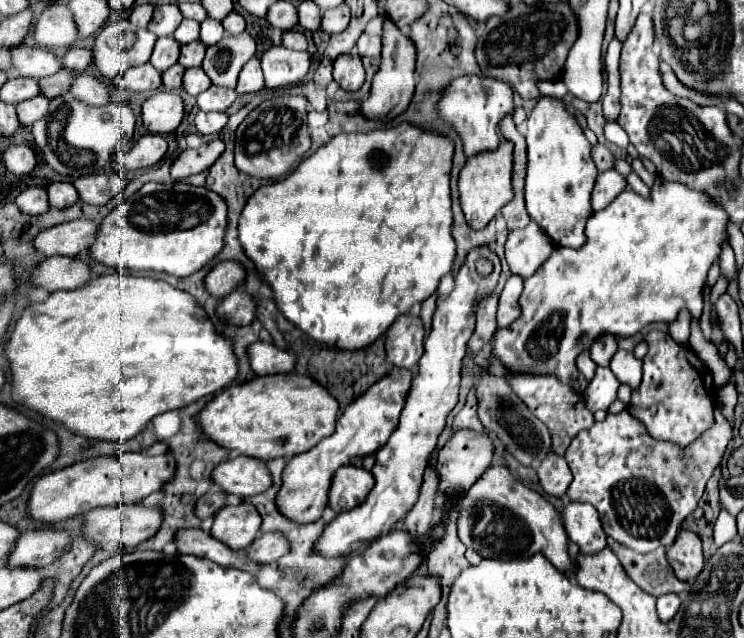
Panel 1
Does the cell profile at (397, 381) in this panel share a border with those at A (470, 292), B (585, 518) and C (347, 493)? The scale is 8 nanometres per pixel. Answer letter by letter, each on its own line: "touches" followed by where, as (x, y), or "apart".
A: touches (399, 414)
B: apart
C: touches (332, 477)

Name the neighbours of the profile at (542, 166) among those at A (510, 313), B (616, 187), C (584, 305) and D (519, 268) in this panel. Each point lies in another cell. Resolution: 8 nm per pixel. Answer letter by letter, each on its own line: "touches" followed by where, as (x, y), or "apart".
A: apart
B: touches (591, 192)
C: touches (584, 234)
D: touches (544, 230)

